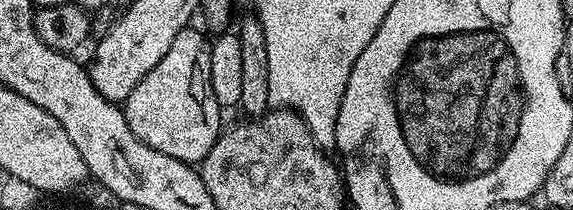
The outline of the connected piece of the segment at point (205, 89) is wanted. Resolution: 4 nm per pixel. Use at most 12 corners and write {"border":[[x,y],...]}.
{"border":[[195,27],[122,106],[141,143],[201,163],[221,132]]}

